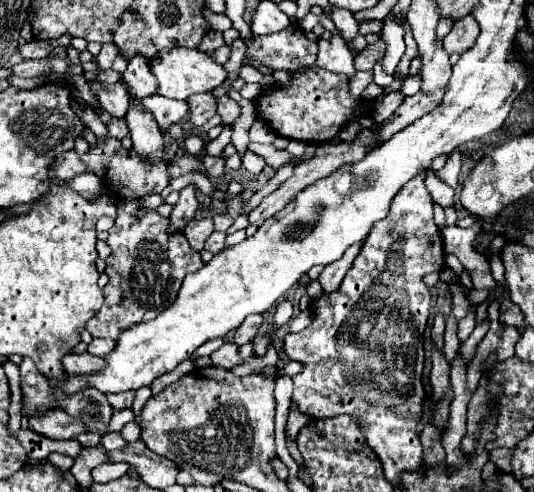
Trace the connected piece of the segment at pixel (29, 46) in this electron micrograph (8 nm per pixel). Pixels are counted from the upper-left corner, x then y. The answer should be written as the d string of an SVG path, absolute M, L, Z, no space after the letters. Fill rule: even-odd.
M62 35L60 39L36 39L36 41L30 41L30 43L24 43L20 45L20 53L24 59L42 59L42 57L48 57L52 53L54 47L58 45L70 45L72 37L70 35Z

